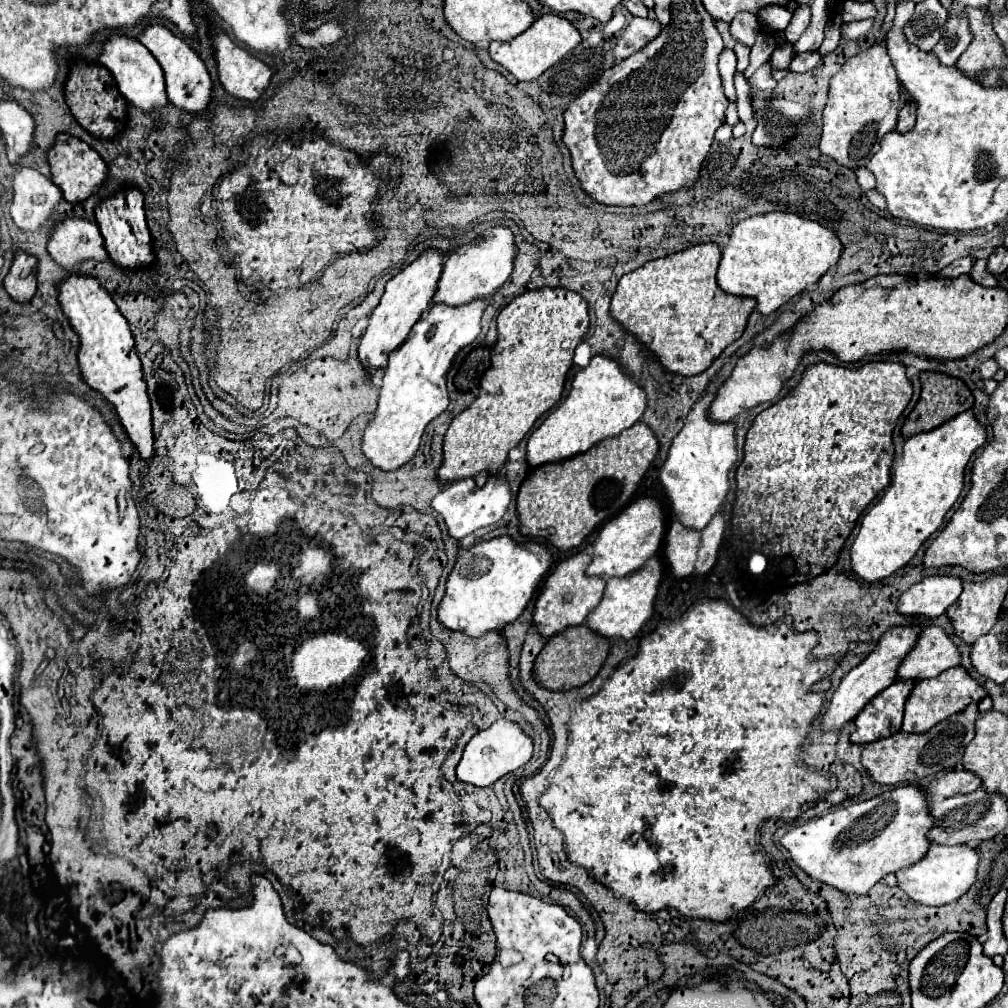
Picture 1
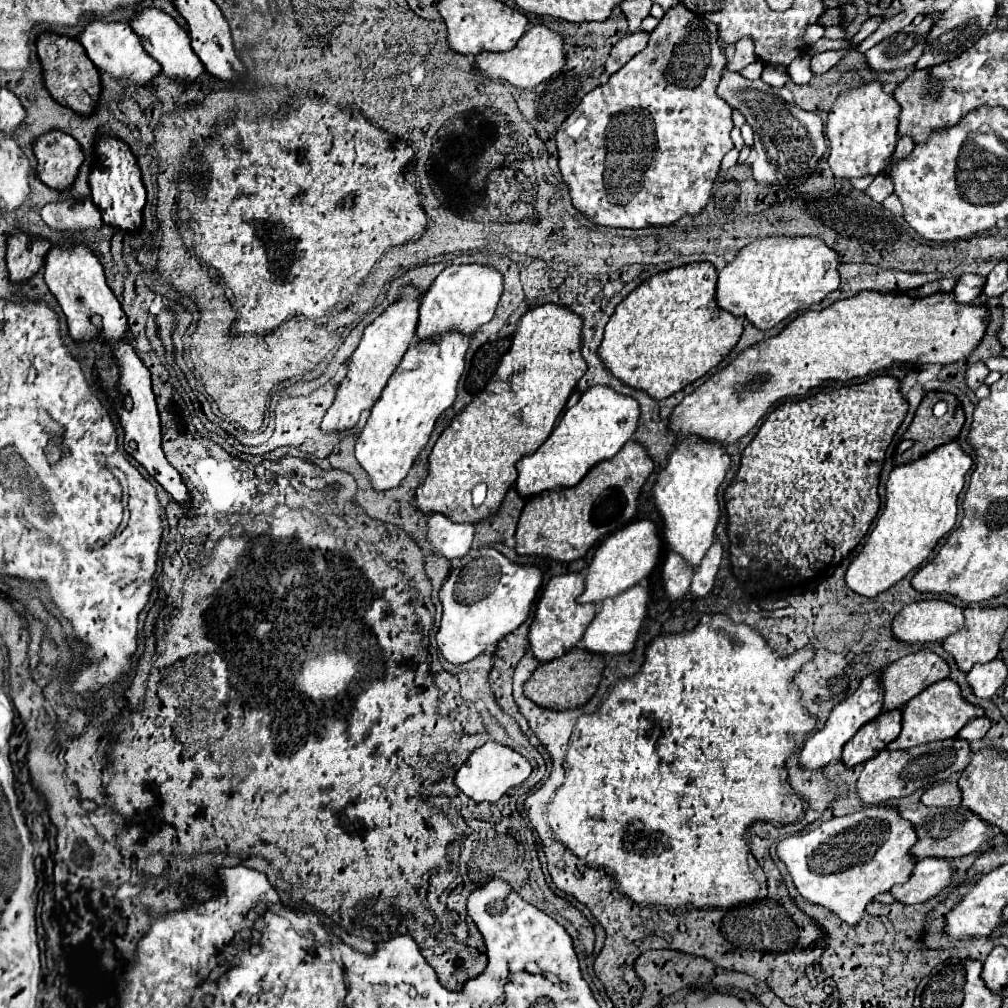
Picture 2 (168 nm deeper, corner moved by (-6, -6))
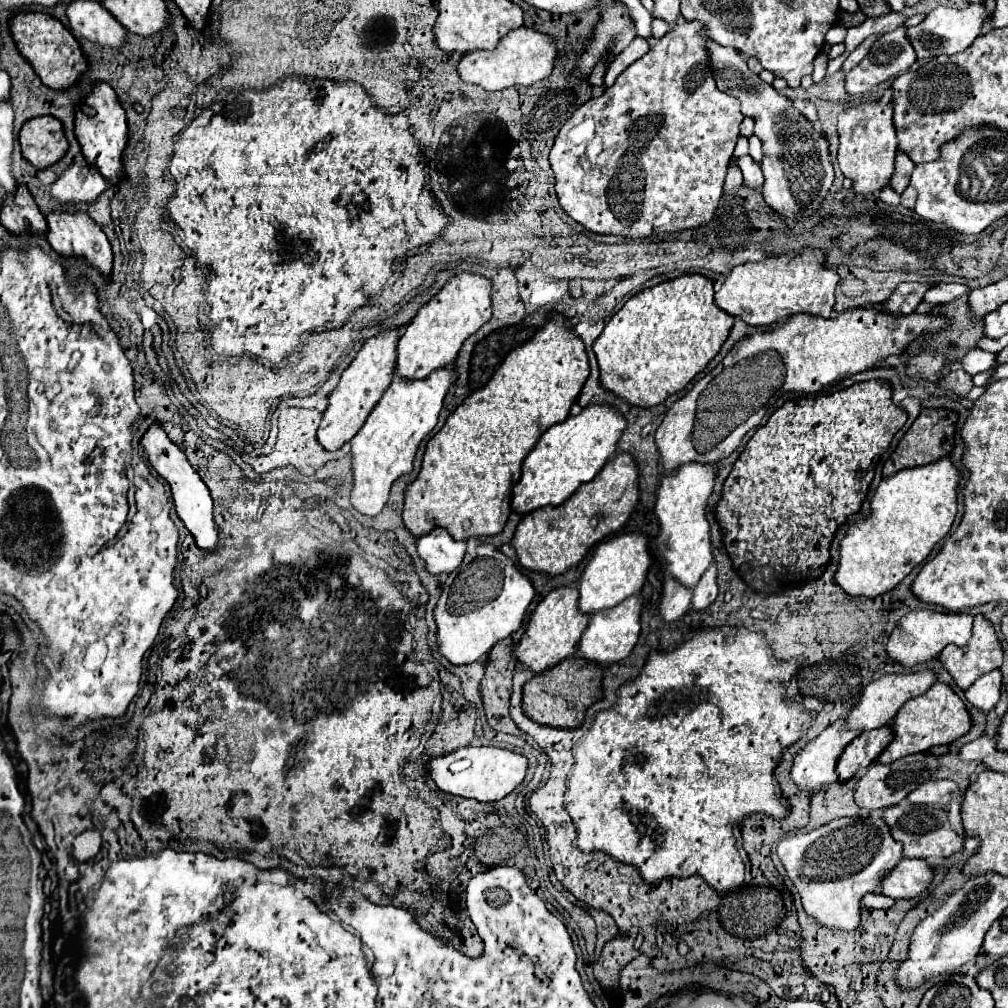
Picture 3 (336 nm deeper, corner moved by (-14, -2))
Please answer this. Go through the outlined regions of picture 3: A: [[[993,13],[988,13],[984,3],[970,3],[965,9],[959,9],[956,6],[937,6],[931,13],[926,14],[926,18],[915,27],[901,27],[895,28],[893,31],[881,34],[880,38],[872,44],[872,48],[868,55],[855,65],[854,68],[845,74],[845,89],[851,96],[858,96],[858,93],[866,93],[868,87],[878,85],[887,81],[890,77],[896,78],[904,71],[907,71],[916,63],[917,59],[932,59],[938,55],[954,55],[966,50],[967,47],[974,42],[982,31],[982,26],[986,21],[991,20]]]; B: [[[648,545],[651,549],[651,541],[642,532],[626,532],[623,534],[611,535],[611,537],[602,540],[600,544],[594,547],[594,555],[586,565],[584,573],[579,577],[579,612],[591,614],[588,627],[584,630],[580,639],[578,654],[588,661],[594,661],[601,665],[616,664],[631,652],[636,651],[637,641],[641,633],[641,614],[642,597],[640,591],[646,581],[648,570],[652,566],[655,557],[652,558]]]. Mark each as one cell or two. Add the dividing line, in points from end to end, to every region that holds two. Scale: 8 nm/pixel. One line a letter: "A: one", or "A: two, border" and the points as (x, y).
A: two, border (907, 28), (906, 33), (917, 58)
B: two, border (638, 594), (631, 594), (612, 607), (594, 611), (591, 614)

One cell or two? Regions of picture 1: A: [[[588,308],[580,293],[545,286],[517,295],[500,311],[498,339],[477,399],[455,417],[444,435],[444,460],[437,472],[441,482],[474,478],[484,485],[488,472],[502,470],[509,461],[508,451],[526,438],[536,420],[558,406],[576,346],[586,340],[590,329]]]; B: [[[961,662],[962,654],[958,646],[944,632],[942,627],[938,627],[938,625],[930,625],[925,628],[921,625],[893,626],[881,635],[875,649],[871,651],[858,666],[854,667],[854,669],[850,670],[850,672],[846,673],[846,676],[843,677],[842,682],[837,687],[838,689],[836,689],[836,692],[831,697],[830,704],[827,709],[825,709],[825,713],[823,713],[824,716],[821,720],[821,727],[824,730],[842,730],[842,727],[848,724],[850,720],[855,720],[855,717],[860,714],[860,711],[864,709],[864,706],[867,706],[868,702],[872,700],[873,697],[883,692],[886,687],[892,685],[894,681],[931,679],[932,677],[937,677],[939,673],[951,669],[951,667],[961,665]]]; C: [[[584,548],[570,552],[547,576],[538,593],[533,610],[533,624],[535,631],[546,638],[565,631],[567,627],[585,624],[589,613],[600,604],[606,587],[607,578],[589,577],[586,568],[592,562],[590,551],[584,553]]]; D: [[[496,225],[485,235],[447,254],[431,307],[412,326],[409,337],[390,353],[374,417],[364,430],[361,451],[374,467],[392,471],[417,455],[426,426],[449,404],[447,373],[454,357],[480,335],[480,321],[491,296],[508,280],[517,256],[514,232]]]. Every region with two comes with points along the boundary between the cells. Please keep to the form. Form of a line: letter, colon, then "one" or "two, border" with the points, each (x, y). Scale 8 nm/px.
A: one
B: two, border (923, 627), (915, 644), (896, 668), (897, 679)
C: one
D: two, border (490, 296), (473, 298), (461, 305), (448, 305), (445, 302), (433, 303)

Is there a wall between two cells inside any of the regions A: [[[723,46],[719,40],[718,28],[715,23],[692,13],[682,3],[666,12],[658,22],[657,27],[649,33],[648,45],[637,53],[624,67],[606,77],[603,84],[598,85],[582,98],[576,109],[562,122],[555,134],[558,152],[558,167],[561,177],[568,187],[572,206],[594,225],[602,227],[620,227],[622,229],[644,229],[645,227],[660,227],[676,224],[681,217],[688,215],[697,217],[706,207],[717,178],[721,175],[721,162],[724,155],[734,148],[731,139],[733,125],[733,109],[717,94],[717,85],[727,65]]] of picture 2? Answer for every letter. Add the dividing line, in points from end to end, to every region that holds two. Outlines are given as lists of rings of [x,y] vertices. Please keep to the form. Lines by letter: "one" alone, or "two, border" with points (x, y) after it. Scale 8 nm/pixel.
A: one

